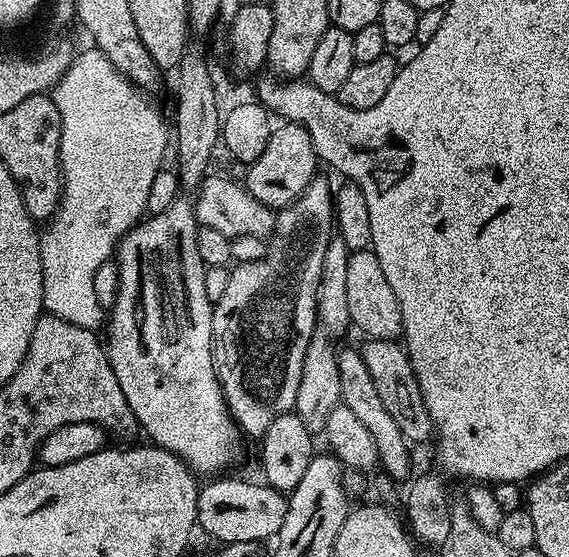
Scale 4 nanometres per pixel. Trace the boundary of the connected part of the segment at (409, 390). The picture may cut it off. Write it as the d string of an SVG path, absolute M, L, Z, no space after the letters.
M371 340L360 348L360 353L367 366L372 383L376 386L384 408L392 414L393 421L411 445L431 443L434 436L434 423L424 406L424 394L420 394L420 386L416 382L416 374L412 370L412 362L408 358L405 347L398 340Z

